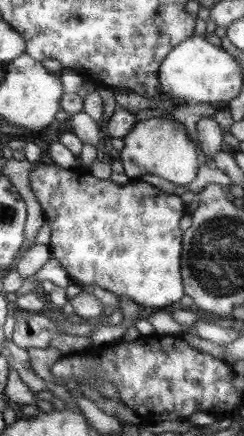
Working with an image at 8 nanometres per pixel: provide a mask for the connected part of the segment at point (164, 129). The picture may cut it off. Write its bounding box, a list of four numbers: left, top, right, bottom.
[119,116,201,186]

